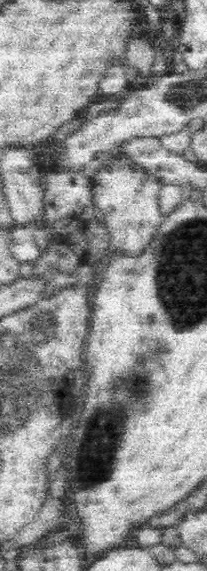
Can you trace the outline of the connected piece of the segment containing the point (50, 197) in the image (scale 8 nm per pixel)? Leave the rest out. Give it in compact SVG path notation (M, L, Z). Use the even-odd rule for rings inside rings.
M82 171L61 172L48 179L44 191L46 218L50 224L66 216L78 216L92 201L92 179Z

